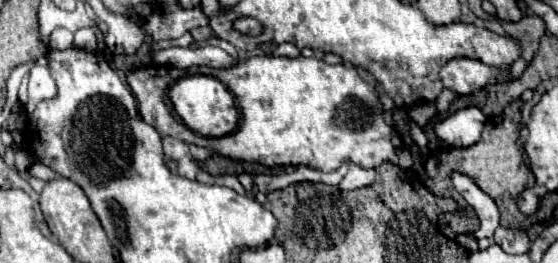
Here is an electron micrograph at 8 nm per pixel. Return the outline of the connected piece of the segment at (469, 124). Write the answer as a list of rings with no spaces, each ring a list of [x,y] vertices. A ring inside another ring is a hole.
[[[463,108],[435,124],[435,134],[453,148],[467,148],[481,140],[485,114],[479,108]]]

